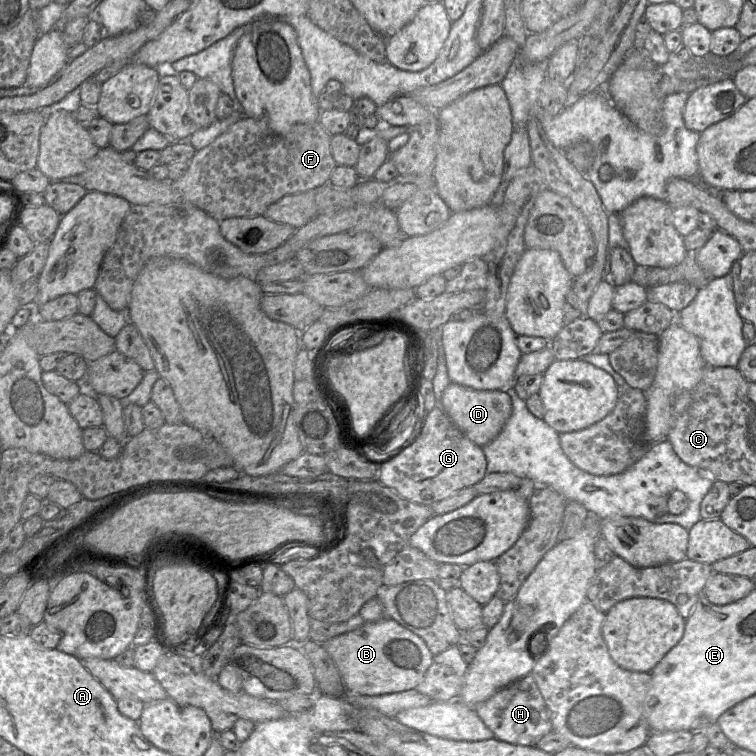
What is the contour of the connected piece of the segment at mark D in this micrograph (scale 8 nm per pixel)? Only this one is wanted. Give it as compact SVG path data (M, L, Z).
M452 382L442 394L441 407L454 425L480 447L484 447L500 434L512 414L512 400L506 392L475 390Z

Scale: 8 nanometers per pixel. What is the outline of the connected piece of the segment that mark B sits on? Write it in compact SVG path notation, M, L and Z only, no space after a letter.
M389 617L335 636L325 643L325 649L341 673L347 696L378 696L415 689L434 657L420 636Z

